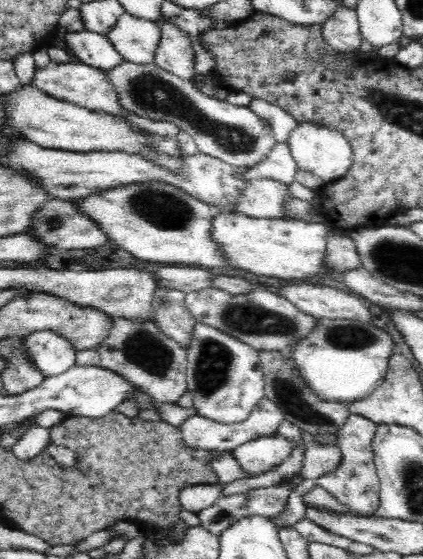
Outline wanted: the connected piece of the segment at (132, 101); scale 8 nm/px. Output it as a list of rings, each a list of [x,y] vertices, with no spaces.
[[[124,60],[119,66],[107,70],[107,75],[119,95],[121,117],[127,116],[127,112],[133,112],[144,118],[171,122],[194,138],[198,152],[218,158],[231,166],[243,166],[246,169],[257,166],[269,156],[281,138],[249,105],[235,106],[229,104],[227,99],[217,100],[203,94],[193,80],[185,80],[157,68],[154,62],[135,64]]]

